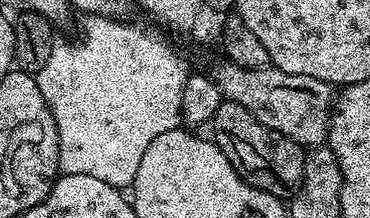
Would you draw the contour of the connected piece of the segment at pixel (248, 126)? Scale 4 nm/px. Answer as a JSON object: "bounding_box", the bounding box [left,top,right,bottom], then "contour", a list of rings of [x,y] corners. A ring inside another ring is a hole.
{"bounding_box":[210,102,305,197],"contour":[[[222,102],[218,106],[218,114],[214,114],[210,131],[211,139],[220,147],[222,154],[226,154],[228,161],[249,184],[278,197],[283,197],[284,192],[294,194],[302,186],[305,149],[290,138],[270,130],[270,126],[262,126],[250,110]]]}

